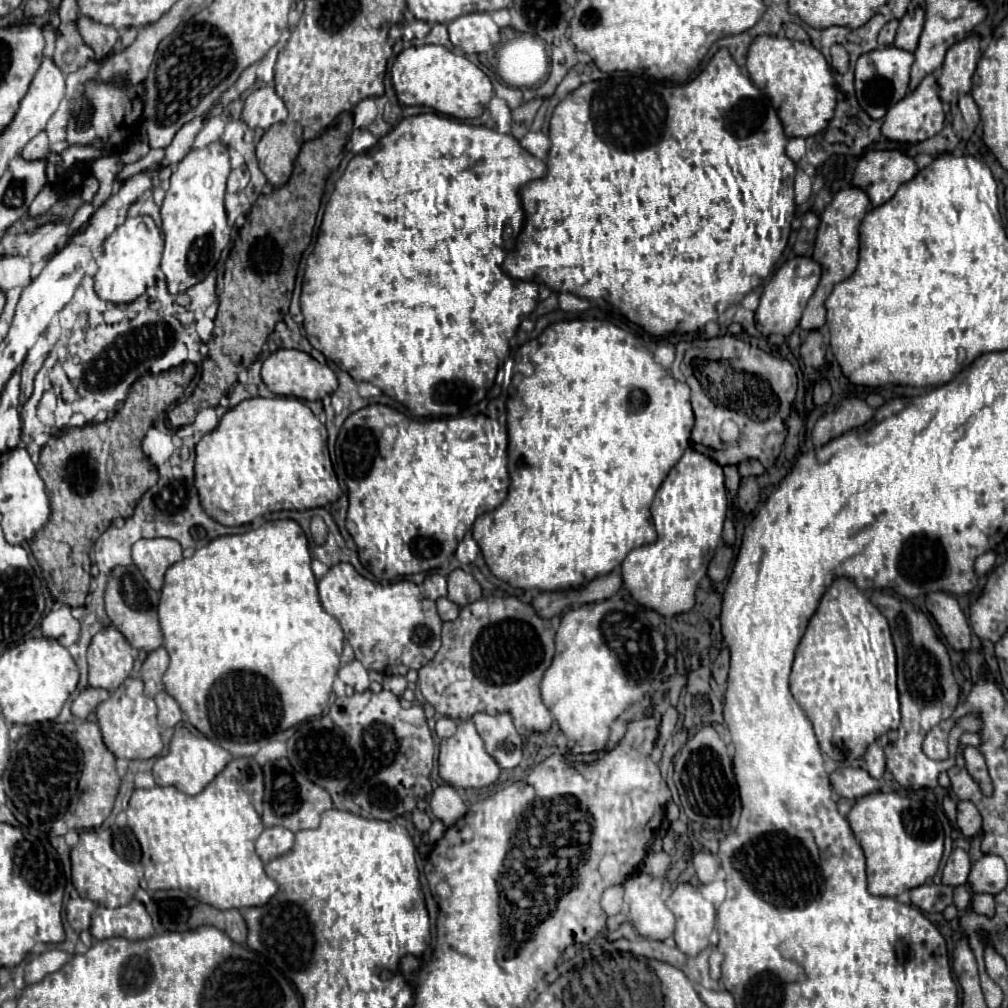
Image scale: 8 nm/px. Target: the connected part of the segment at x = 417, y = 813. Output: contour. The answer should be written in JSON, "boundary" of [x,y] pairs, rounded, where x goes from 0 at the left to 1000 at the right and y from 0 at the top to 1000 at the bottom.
{"boundary":[[[410,804],[410,817],[412,817],[412,821],[414,823],[418,823],[418,825],[424,825],[426,821],[428,821],[428,812],[422,808],[422,806],[418,806],[418,804]]]}

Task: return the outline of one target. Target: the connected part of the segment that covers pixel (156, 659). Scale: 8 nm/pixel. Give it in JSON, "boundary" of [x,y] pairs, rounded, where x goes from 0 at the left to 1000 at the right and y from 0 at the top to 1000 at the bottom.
{"boundary":[[[160,641],[158,645],[148,647],[148,651],[144,653],[142,661],[140,661],[140,675],[144,677],[144,688],[146,690],[154,690],[158,687],[162,687],[162,669],[168,661],[168,649],[166,645]]]}

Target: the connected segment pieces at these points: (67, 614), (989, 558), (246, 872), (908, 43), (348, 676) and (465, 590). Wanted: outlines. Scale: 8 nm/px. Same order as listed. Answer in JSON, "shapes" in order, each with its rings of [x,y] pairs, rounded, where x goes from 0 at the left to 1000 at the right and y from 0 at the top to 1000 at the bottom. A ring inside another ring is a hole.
{"shapes":[[[[64,599],[57,605],[51,605],[43,613],[41,625],[43,625],[43,631],[55,633],[63,641],[70,641],[78,635],[78,615],[70,611],[70,603]]],[[[985,548],[973,550],[973,552],[969,554],[969,558],[967,558],[967,567],[969,567],[969,571],[977,571],[977,569],[985,563],[985,560],[987,560],[987,550],[985,550]]],[[[251,752],[229,754],[223,764],[215,768],[213,774],[195,790],[186,790],[174,780],[134,784],[126,800],[126,819],[136,829],[142,845],[144,866],[139,874],[140,881],[148,886],[174,881],[217,903],[265,897],[273,889],[275,877],[263,867],[261,855],[253,845],[253,833],[263,823],[259,813],[261,790],[262,770],[255,764]]],[[[904,8],[892,22],[886,44],[892,46],[894,50],[906,52],[910,48],[910,42],[912,42],[914,30],[916,30],[916,16],[918,16],[918,12],[914,8]]],[[[350,655],[342,661],[336,663],[336,673],[350,681],[352,687],[362,687],[366,683],[366,671],[364,671],[364,665],[360,663],[360,659],[356,655]]],[[[457,563],[449,565],[443,571],[443,583],[445,583],[443,593],[447,593],[447,597],[451,597],[453,601],[463,601],[477,593],[477,581],[467,569],[459,567]]]]}

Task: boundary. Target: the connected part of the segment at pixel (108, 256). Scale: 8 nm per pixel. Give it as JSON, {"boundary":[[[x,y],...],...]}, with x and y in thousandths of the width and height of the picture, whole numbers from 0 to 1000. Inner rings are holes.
{"boundary":[[[126,214],[126,218],[114,226],[114,230],[102,240],[100,252],[96,256],[98,270],[94,274],[94,290],[100,298],[112,302],[124,302],[138,296],[146,278],[158,268],[162,252],[162,236],[150,214]]]}

